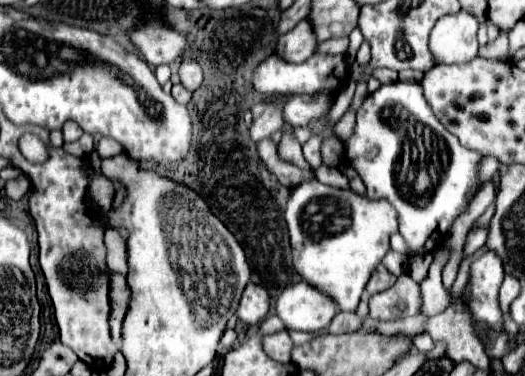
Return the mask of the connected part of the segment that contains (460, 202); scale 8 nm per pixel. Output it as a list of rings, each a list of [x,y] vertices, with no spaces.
[[[397,80],[393,84],[383,84],[379,90],[365,96],[357,110],[353,134],[343,144],[343,148],[347,164],[357,170],[367,186],[367,198],[387,200],[395,206],[399,218],[399,234],[405,238],[409,256],[425,254],[425,242],[435,232],[441,236],[449,234],[453,222],[465,212],[479,184],[479,164],[483,154],[463,148],[459,138],[439,122],[423,98],[421,84],[405,84]]]

